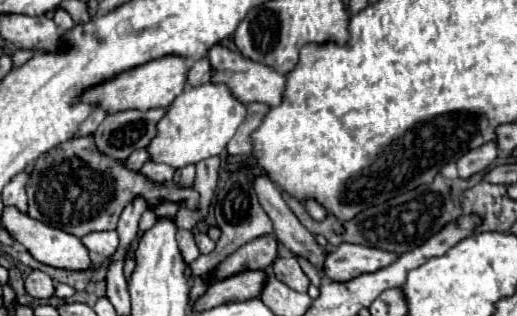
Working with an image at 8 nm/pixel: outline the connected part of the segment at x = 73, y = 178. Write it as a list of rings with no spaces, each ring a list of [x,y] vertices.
[[[92,134],[72,138],[64,144],[58,144],[50,152],[42,154],[32,164],[26,194],[30,218],[36,218],[52,228],[60,228],[78,238],[90,232],[116,230],[120,212],[136,196],[142,196],[146,200],[148,210],[154,210],[162,202],[174,202],[192,210],[200,206],[200,194],[192,186],[148,180],[142,172],[126,168],[124,162],[104,156],[96,148]]]

